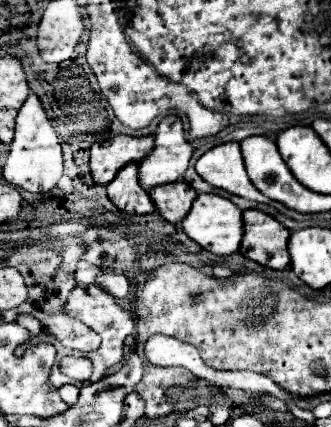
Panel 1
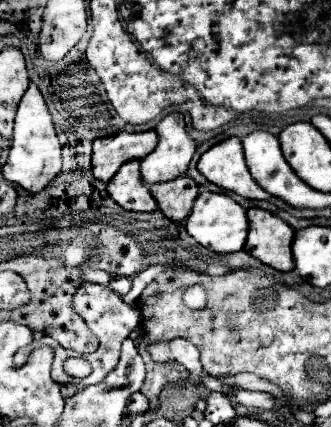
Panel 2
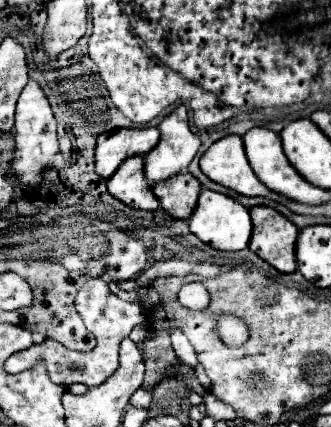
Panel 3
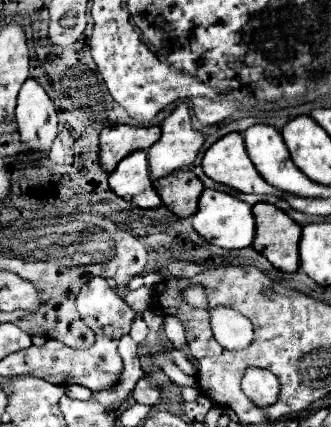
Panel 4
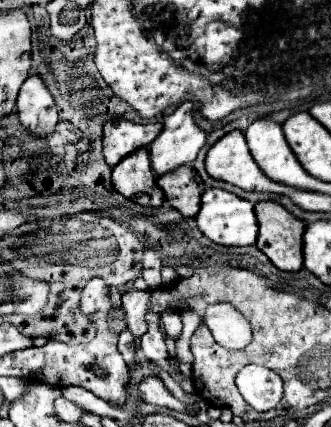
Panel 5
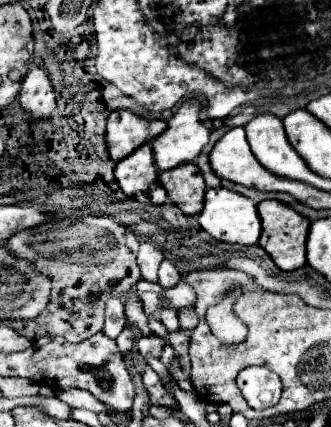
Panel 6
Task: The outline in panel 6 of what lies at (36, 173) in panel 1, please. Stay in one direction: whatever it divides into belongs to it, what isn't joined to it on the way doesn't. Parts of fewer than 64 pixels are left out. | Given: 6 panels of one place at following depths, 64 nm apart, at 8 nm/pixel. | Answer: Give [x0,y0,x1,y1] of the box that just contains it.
[20,64,56,118]

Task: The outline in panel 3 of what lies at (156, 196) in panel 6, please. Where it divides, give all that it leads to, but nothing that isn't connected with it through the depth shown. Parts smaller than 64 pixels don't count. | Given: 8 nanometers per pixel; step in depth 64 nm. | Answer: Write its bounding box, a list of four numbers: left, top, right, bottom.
[108,156,160,210]

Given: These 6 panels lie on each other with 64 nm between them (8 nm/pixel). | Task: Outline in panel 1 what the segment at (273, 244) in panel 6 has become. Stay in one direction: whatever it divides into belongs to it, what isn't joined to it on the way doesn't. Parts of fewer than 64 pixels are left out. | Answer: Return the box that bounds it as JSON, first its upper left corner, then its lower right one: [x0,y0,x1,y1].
[240,210,290,270]

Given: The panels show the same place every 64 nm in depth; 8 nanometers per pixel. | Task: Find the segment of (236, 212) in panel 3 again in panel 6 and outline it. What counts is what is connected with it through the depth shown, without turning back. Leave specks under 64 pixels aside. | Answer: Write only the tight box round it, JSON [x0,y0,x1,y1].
[200,186,262,246]

